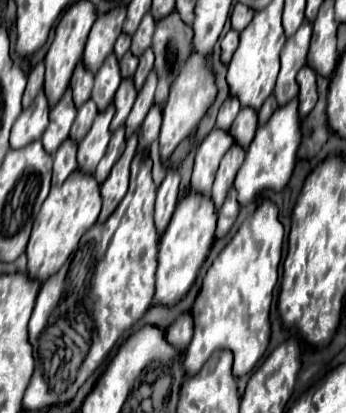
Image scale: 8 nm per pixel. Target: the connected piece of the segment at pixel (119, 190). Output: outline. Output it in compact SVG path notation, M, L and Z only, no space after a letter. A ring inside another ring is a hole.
M136 135L126 139L126 149L124 149L122 157L114 163L108 179L100 185L100 191L102 191L102 211L98 217L100 223L104 223L110 217L110 213L118 207L118 203L124 199L124 195L128 191L130 161L134 157L134 151L136 151Z

